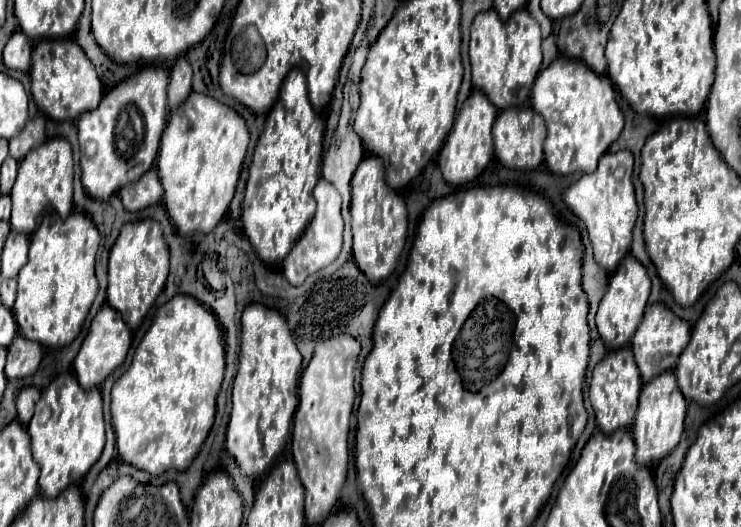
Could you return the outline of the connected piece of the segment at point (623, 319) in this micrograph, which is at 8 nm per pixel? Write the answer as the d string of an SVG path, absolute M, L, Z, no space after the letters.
M626 256L620 268L610 276L608 292L604 294L598 314L596 314L598 334L604 340L608 350L620 350L620 348L630 346L630 340L644 316L648 296L650 296L650 278L646 274L646 268L634 256Z

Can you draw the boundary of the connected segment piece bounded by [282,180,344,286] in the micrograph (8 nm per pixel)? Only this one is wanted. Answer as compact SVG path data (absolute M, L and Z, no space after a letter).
M320 180L314 188L314 198L316 198L316 214L312 218L312 222L308 224L304 236L296 242L296 246L290 250L290 254L286 256L284 264L282 264L282 274L286 276L286 280L292 284L292 286L300 286L310 274L326 268L328 264L332 264L340 250L342 250L342 228L344 228L344 222L342 222L342 214L340 214L340 194L336 192L336 188L326 182L326 180Z

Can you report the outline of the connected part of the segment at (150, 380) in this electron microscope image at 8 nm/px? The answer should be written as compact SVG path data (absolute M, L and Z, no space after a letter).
M178 294L162 304L156 310L150 330L138 344L128 372L124 372L112 388L112 424L120 460L150 474L162 474L170 468L186 470L214 424L224 366L224 340L216 316L196 298L186 294Z

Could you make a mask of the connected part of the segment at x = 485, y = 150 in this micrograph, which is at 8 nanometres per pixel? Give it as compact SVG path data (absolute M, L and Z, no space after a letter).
M474 90L468 96L468 100L462 104L462 108L456 116L454 128L452 128L450 136L446 138L444 148L438 156L438 166L448 184L462 188L462 186L470 184L472 180L476 180L486 170L486 166L494 158L492 124L496 120L496 114L498 114L498 110L490 104L490 100L480 90Z

